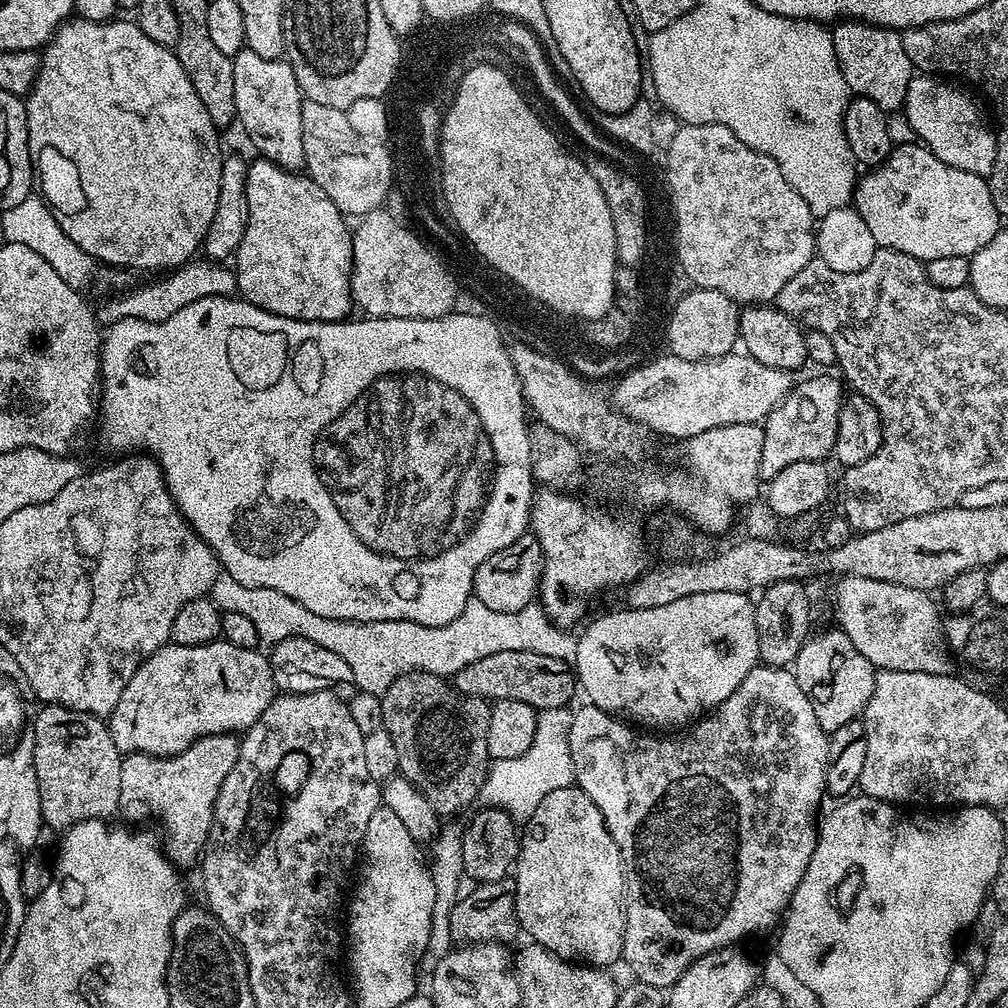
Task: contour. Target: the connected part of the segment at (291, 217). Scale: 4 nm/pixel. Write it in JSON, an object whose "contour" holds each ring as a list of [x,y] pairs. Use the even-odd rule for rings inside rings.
{"contour":[[[263,158],[249,163],[246,202],[246,234],[234,253],[239,295],[287,320],[347,321],[354,309],[352,232],[340,207],[307,175],[289,172]]]}

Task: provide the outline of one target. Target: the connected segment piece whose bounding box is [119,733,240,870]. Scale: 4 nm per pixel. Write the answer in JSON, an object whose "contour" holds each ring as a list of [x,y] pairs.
{"contour":[[[231,733],[208,735],[196,740],[184,752],[172,757],[148,756],[144,752],[127,753],[120,761],[119,811],[133,812],[140,816],[144,808],[149,808],[160,819],[162,836],[162,851],[177,869],[183,870],[197,863],[198,857],[204,851],[204,843],[208,837],[208,827],[212,824],[212,810],[220,793],[222,782],[234,768],[240,753],[239,739]]]}

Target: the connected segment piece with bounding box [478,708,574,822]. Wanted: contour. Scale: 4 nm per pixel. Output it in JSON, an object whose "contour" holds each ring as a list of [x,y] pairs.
{"contour":[[[550,708],[541,711],[536,718],[534,742],[524,756],[497,760],[487,769],[480,783],[478,800],[481,805],[501,808],[517,822],[532,819],[534,810],[554,790],[562,790],[573,783],[574,773],[570,758],[570,722],[572,712],[568,708]]]}

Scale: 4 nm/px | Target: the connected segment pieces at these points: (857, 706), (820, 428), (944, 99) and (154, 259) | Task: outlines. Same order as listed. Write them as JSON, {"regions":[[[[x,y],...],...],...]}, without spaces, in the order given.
{"regions":[[[[833,630],[820,637],[809,638],[801,646],[794,663],[798,686],[810,698],[814,706],[814,718],[826,734],[846,726],[846,722],[857,719],[868,704],[874,690],[877,669],[848,640],[845,632]]],[[[808,380],[805,384],[797,383],[786,399],[763,421],[761,481],[774,479],[783,468],[794,462],[823,461],[833,455],[836,435],[840,433],[842,411],[841,381],[837,380]]],[[[920,74],[910,82],[906,105],[908,123],[913,127],[924,147],[930,149],[942,162],[946,162],[958,170],[966,170],[987,177],[996,166],[996,138],[993,129],[990,130],[984,125],[984,120],[980,117],[975,102],[966,93],[959,92],[958,89],[951,88],[950,85],[943,84],[942,81],[943,79],[940,78]]],[[[79,18],[69,19],[67,22],[60,25],[47,44],[43,45],[42,53],[38,60],[38,71],[36,79],[32,82],[32,87],[26,96],[26,103],[28,106],[28,145],[34,157],[34,168],[38,173],[38,188],[42,193],[43,199],[46,201],[49,208],[56,214],[56,221],[62,226],[62,230],[66,230],[66,234],[71,240],[81,248],[82,251],[87,252],[92,257],[93,261],[103,263],[108,266],[115,266],[125,270],[133,270],[132,268],[141,268],[144,272],[156,272],[159,268],[168,268],[167,270],[175,270],[191,261],[195,252],[201,251],[204,236],[208,232],[208,227],[212,225],[214,218],[214,210],[218,206],[218,190],[220,189],[220,165],[222,163],[222,152],[216,149],[216,136],[218,130],[210,122],[210,114],[206,114],[206,106],[202,106],[202,98],[198,98],[198,94],[194,94],[194,86],[190,82],[190,78],[186,74],[186,70],[182,66],[182,62],[178,62],[175,51],[171,47],[164,47],[158,42],[152,41],[143,33],[139,25],[131,19],[120,20],[121,18],[113,18],[105,20],[104,23],[90,22],[89,20],[82,20]]]]}

